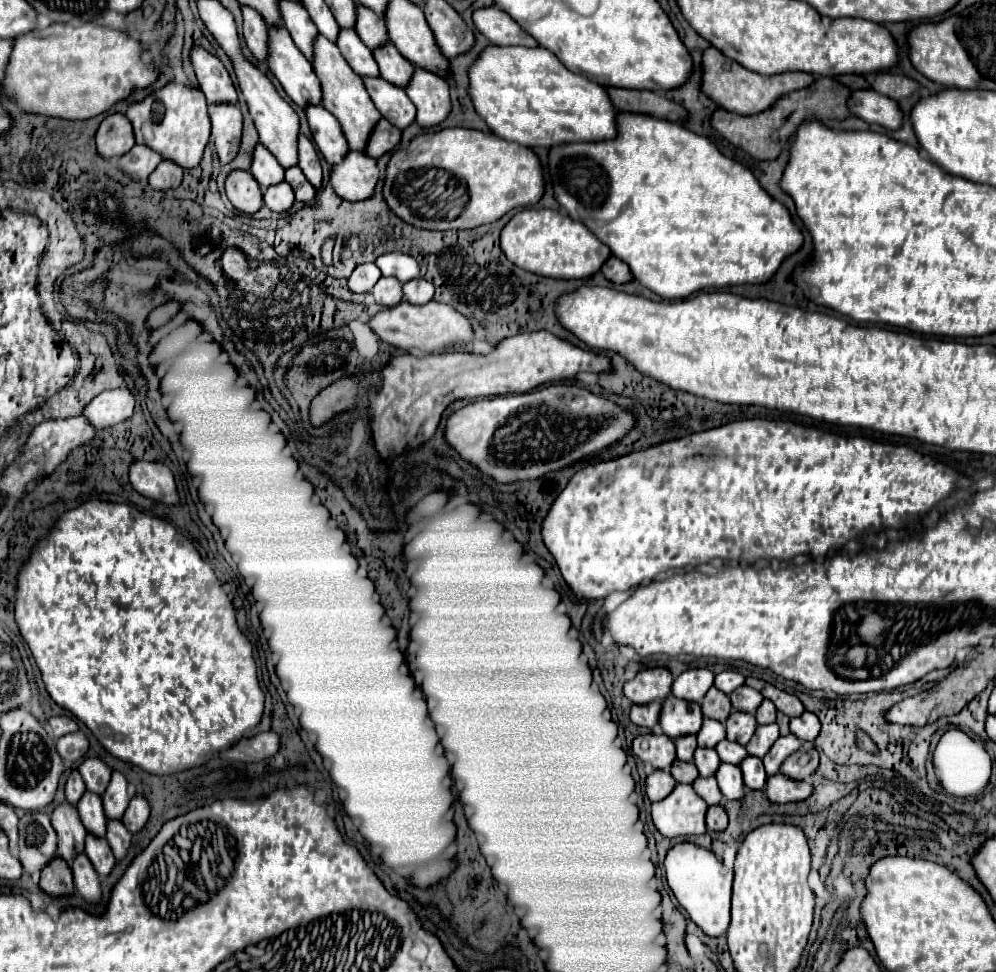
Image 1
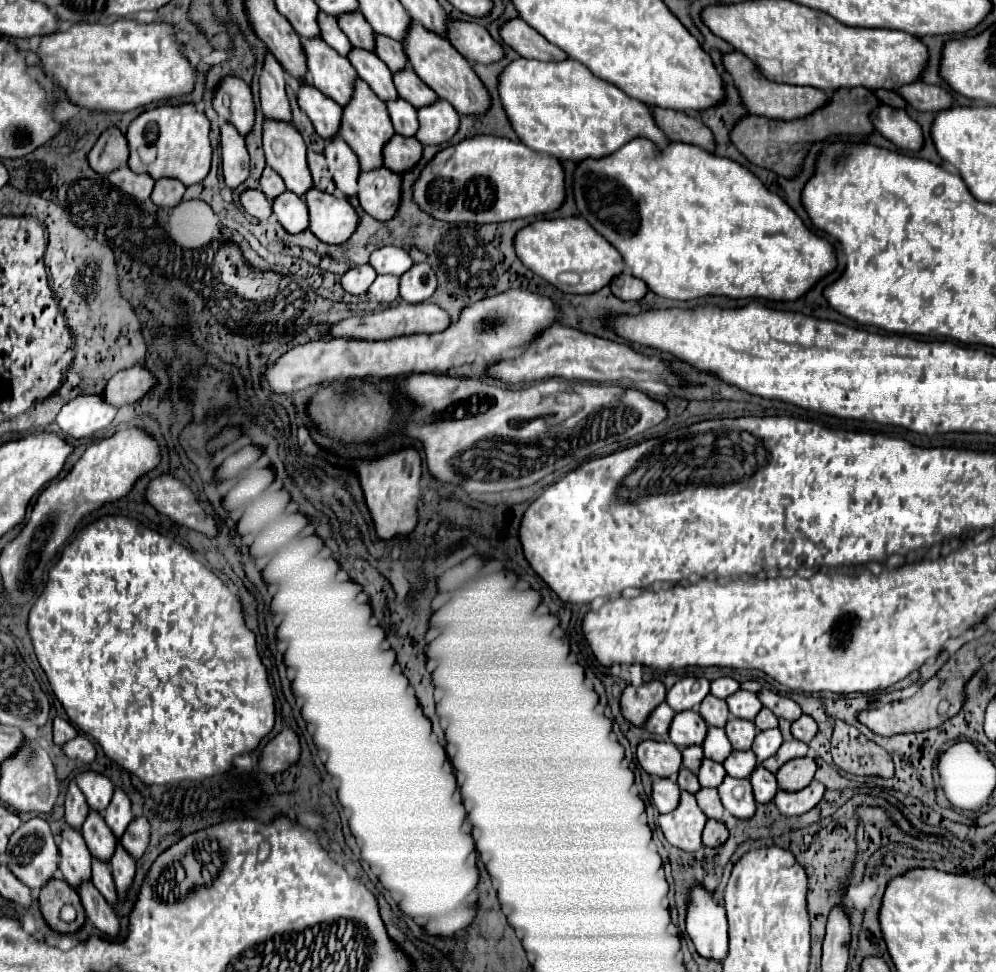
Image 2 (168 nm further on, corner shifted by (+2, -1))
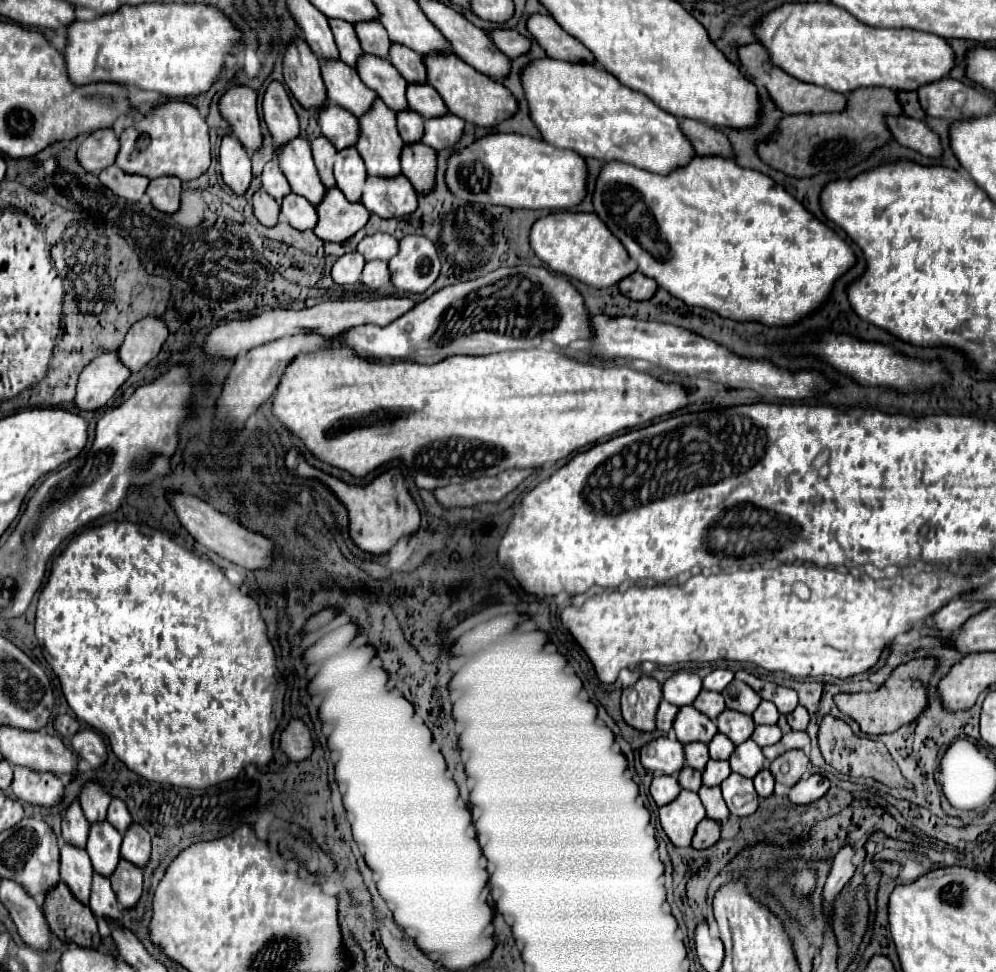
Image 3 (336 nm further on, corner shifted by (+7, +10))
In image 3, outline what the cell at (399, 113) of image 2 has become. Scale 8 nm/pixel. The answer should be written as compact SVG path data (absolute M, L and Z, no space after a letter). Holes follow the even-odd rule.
M411 109L405 113L397 113L397 127L399 127L399 135L405 141L405 145L413 145L421 141L421 133L425 131L423 117Z

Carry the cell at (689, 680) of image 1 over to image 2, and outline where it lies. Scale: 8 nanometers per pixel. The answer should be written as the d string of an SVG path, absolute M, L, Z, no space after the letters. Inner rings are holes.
M686 676L680 678L666 694L666 702L674 712L682 710L696 710L700 702L706 698L710 692L710 680L706 678L696 678L696 676Z

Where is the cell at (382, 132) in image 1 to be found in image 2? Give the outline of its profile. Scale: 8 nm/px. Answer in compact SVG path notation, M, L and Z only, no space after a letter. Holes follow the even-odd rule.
M394 134L384 148L384 166L392 172L410 170L422 156L422 144L416 138Z

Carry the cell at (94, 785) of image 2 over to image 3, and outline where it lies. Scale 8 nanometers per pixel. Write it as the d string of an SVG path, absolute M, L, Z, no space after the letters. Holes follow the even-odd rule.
M89 783L89 785L85 785L85 789L79 797L79 803L85 813L85 819L89 821L89 825L93 825L97 821L105 821L111 797L97 783Z

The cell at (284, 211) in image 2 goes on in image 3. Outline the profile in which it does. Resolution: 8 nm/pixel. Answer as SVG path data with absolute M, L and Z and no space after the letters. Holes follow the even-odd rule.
M295 193L283 197L281 215L291 227L299 231L311 231L317 225L317 209L309 205L309 201L305 201L303 197L297 197Z

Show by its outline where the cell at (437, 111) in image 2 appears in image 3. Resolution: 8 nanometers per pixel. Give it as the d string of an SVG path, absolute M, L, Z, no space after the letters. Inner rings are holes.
M447 113L445 117L427 119L425 121L425 135L423 135L421 143L433 147L435 151L449 149L463 137L463 125L465 123L451 113Z

